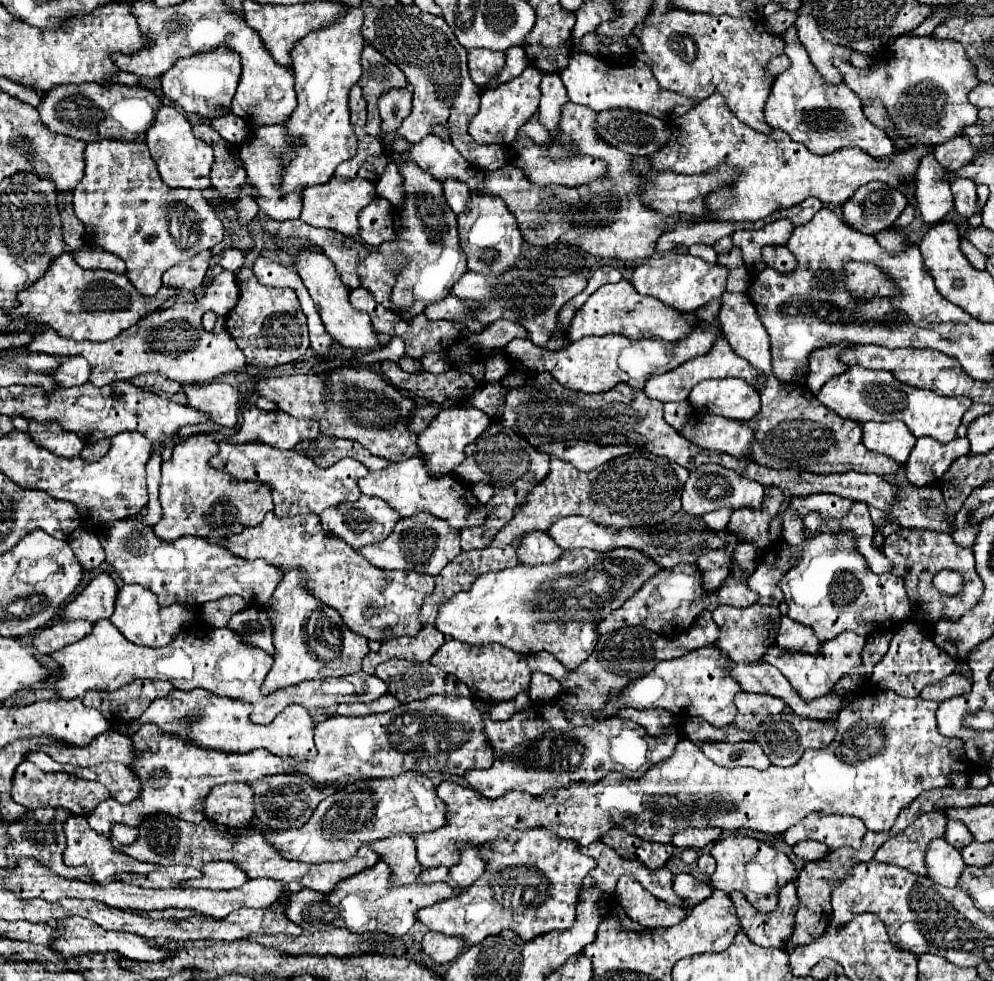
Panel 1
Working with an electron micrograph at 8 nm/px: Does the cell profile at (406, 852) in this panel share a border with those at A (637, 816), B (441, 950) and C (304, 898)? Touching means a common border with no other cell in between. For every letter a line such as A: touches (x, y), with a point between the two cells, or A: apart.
A: touches (416, 853)
B: apart
C: touches (391, 874)

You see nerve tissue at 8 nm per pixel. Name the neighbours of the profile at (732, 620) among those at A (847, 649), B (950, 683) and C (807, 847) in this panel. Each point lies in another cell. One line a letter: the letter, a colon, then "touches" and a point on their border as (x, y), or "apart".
A: touches (768, 650)
B: apart
C: apart

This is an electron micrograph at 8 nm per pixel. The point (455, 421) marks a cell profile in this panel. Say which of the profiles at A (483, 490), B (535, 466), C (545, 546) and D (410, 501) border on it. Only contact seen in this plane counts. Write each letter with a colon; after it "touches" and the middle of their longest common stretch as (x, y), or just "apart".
A: apart
B: touches (467, 445)
C: apart
D: touches (430, 474)

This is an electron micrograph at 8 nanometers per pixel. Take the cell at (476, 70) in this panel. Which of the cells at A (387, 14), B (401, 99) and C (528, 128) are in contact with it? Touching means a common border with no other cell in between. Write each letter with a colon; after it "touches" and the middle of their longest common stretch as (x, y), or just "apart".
A: touches (470, 74)
B: apart
C: apart

